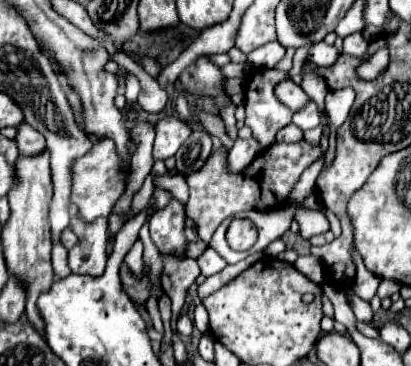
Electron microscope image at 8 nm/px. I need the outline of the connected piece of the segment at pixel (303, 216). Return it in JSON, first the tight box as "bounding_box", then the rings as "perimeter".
{"bounding_box":[294,206,330,238],"perimeter":[[[296,206],[294,220],[296,220],[298,226],[300,226],[302,238],[310,238],[310,236],[314,236],[314,234],[322,234],[324,230],[330,228],[326,216],[324,216],[320,210],[310,210],[310,208]]]}

